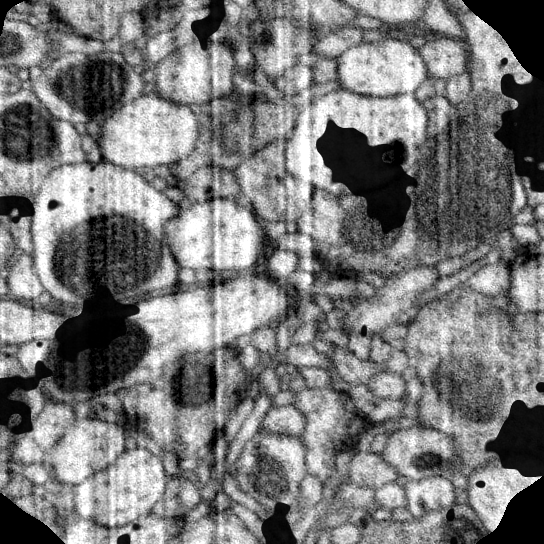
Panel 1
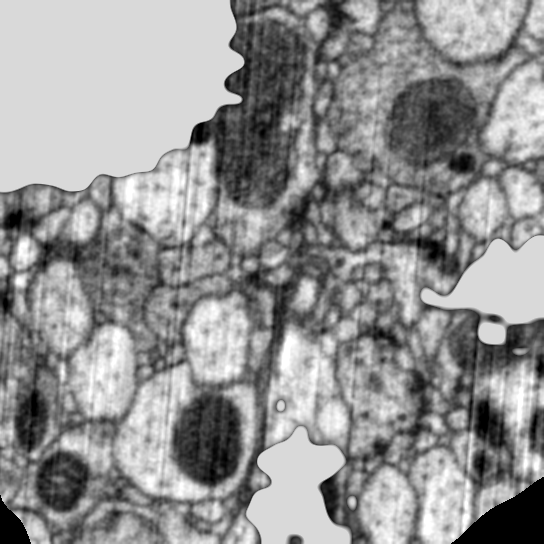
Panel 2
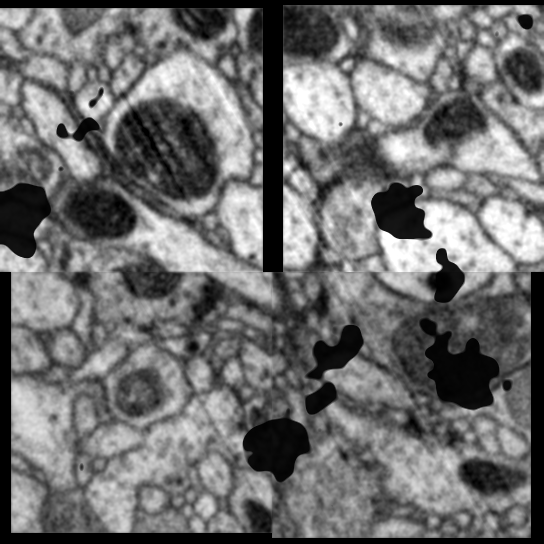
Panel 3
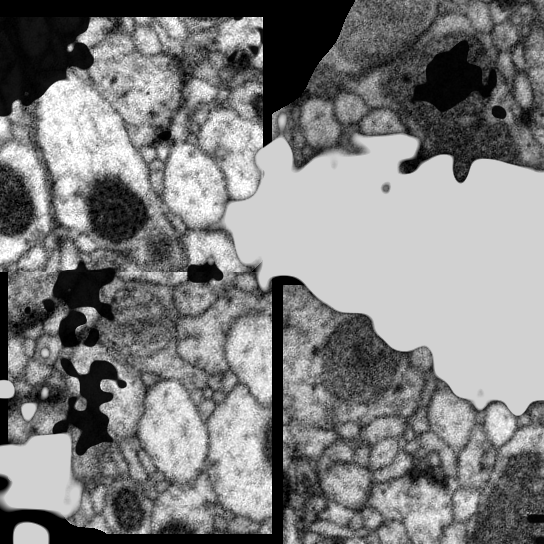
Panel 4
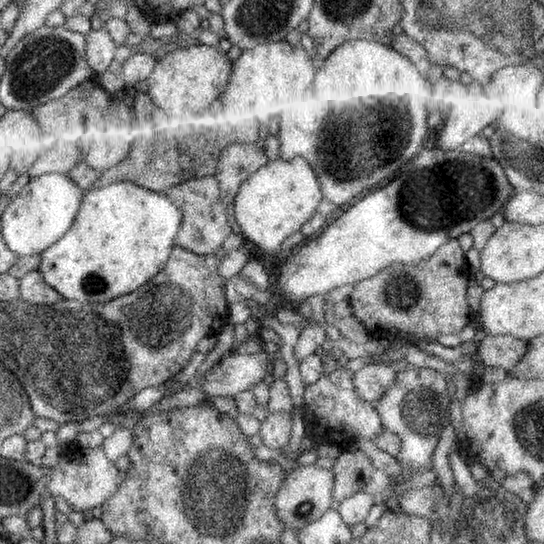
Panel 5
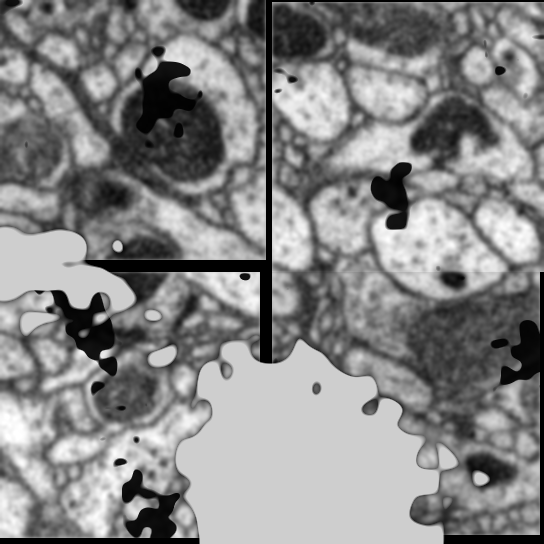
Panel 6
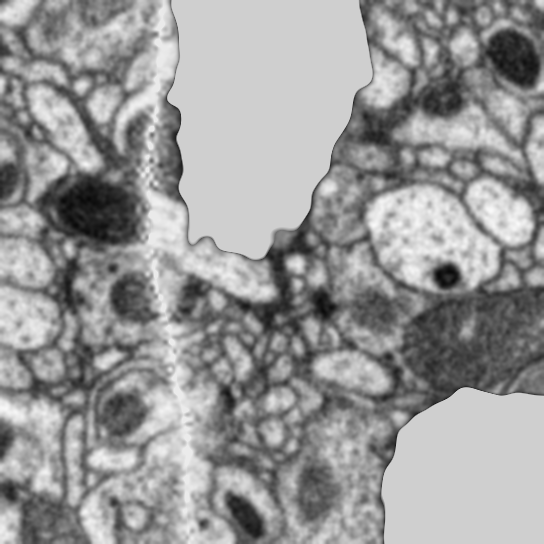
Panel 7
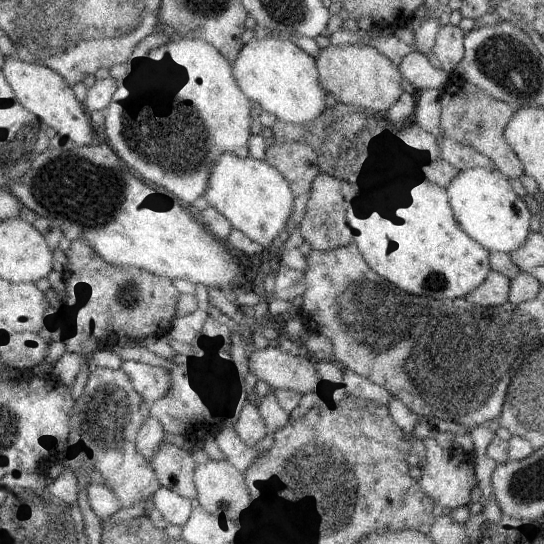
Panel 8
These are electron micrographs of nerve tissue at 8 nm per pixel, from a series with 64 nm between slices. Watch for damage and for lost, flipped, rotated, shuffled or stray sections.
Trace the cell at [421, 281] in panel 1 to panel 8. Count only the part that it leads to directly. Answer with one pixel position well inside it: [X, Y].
[269, 365]

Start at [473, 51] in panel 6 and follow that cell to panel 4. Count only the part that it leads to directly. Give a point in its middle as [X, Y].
[12, 358]

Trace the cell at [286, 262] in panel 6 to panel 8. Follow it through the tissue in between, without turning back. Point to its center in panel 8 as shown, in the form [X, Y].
[254, 197]

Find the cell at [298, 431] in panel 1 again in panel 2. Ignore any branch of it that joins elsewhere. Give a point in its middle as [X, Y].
[433, 323]

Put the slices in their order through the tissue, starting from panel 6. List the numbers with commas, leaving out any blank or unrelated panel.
6, 3, 7, 1, 5, 8, 2, 4

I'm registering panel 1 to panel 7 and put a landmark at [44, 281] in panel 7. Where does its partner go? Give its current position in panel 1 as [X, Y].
[119, 441]

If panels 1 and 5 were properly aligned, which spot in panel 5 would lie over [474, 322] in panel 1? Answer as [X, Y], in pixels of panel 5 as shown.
[163, 457]

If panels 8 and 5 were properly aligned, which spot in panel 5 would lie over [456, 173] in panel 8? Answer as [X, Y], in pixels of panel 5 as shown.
[77, 173]

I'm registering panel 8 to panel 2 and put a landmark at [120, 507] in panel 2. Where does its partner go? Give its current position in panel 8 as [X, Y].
[150, 20]

